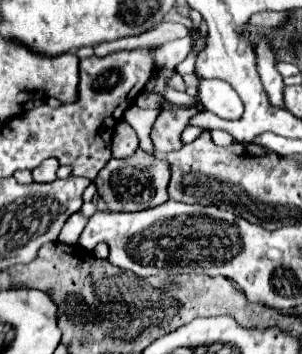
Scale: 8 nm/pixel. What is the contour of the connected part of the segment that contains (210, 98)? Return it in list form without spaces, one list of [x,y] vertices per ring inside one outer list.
[[[200,80],[198,96],[204,110],[210,110],[226,120],[240,118],[240,98],[238,94],[222,80]]]

